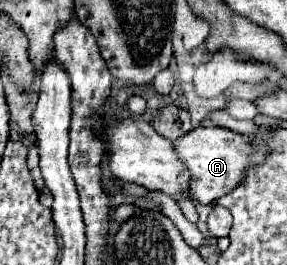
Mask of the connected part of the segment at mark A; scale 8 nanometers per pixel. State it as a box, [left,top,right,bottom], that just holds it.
[174,127,270,205]

